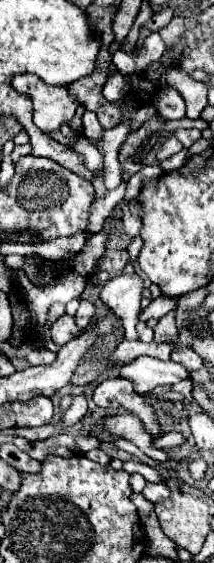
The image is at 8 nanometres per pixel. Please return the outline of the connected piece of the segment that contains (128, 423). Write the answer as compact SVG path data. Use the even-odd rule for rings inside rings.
M111 415L105 417L105 427L109 433L125 437L127 441L133 441L145 455L157 459L157 461L167 461L171 459L165 449L155 449L151 447L151 437L143 431L141 421L137 421L133 415Z

